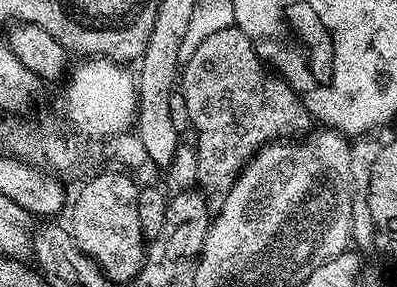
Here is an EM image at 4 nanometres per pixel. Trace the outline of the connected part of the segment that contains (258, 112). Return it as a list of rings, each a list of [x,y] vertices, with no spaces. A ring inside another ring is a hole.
[[[234,24],[201,40],[182,67],[182,82],[183,102],[199,133],[198,173],[203,178],[238,178],[262,146],[294,135],[295,126],[309,118],[294,88],[268,69],[255,43]]]

